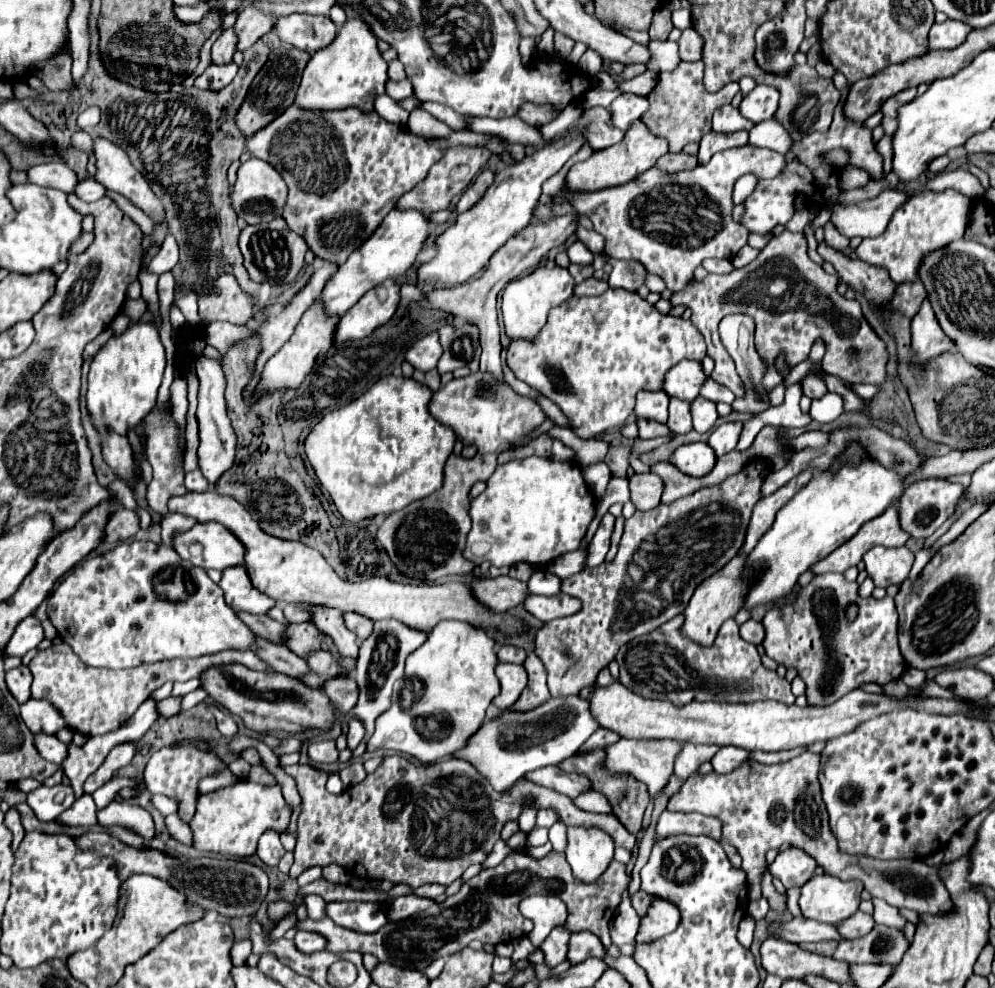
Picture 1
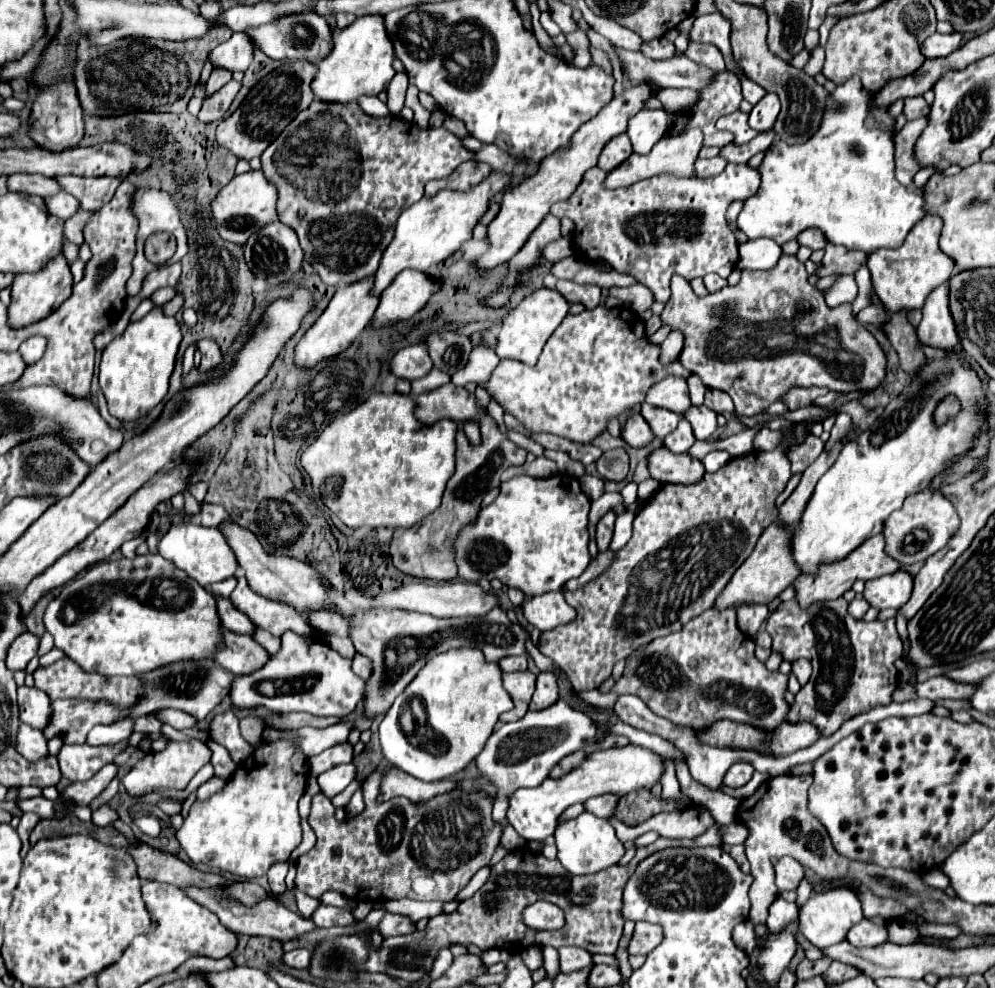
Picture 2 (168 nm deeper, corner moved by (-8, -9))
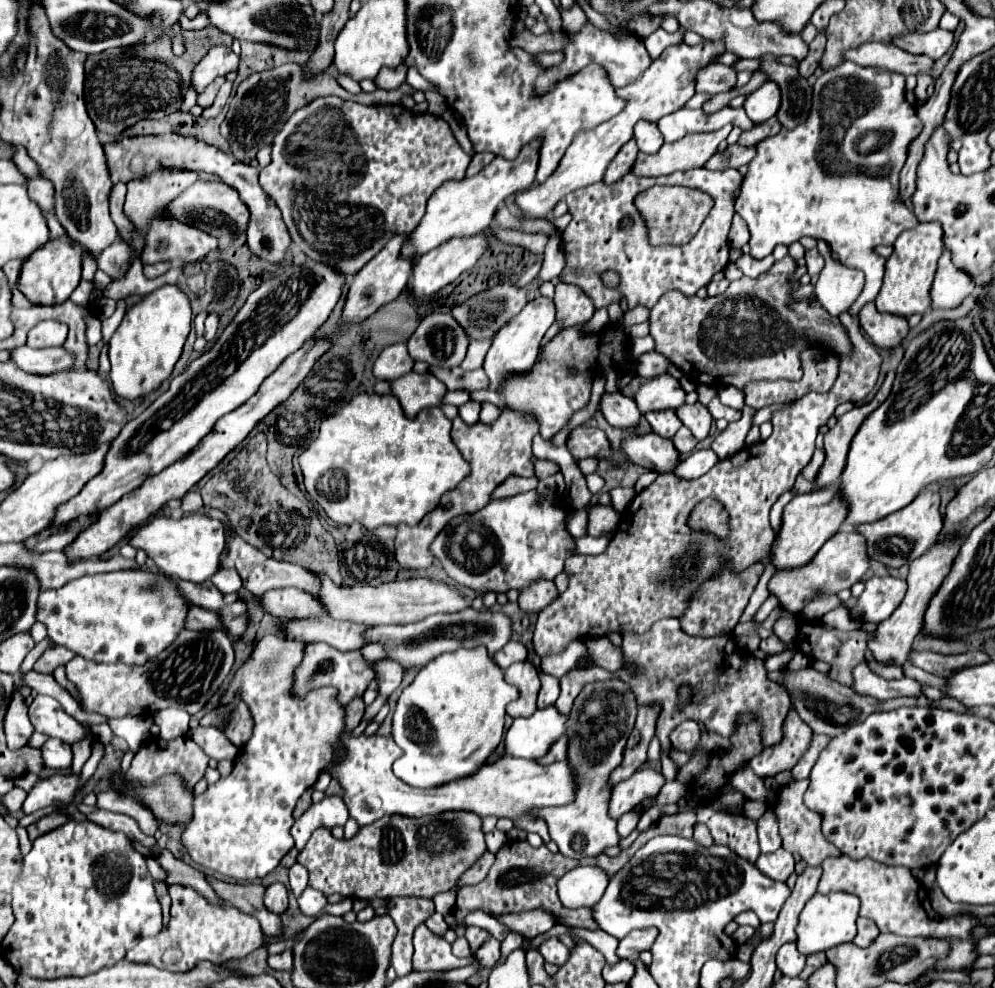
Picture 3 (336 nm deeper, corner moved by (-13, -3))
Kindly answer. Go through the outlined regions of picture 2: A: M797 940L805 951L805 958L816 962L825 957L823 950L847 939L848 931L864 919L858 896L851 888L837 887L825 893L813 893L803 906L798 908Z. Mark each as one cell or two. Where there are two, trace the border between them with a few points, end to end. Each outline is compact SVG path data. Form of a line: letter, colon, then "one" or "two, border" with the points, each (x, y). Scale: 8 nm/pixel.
A: two, border (798, 929), (806, 939), (822, 950)

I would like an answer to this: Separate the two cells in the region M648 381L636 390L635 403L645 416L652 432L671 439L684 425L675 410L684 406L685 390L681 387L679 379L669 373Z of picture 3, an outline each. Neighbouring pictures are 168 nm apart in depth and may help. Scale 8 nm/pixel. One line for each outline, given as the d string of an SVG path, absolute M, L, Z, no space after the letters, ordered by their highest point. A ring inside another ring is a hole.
M666 373L648 381L634 394L635 403L643 415L651 411L676 410L684 406L686 393L679 379Z
M671 409L647 412L644 416L652 428L652 432L667 439L673 438L684 425L677 417L675 410Z

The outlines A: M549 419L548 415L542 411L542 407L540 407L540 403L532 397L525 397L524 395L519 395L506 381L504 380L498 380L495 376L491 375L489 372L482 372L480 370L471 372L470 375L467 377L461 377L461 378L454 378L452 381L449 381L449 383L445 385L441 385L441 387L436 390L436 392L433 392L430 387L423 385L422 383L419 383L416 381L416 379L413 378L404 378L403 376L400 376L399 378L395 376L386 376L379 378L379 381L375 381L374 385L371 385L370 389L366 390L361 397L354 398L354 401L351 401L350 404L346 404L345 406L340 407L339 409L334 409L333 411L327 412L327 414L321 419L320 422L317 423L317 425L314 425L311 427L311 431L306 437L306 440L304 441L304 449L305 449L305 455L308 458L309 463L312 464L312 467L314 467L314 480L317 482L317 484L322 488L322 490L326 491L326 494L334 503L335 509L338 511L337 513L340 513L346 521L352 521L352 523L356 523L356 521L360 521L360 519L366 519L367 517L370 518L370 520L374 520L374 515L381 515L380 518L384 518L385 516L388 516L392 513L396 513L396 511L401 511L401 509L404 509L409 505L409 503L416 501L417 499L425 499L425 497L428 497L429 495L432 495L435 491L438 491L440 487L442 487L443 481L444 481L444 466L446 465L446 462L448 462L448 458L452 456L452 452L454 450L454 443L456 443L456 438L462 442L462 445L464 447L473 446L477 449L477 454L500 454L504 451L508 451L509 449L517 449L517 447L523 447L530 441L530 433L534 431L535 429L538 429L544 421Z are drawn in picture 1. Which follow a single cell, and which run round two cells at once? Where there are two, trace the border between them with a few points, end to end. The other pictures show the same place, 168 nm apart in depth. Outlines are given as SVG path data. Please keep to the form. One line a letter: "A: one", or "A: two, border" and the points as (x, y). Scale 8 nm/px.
A: two, border (434, 392), (427, 404), (428, 410), (457, 436)

